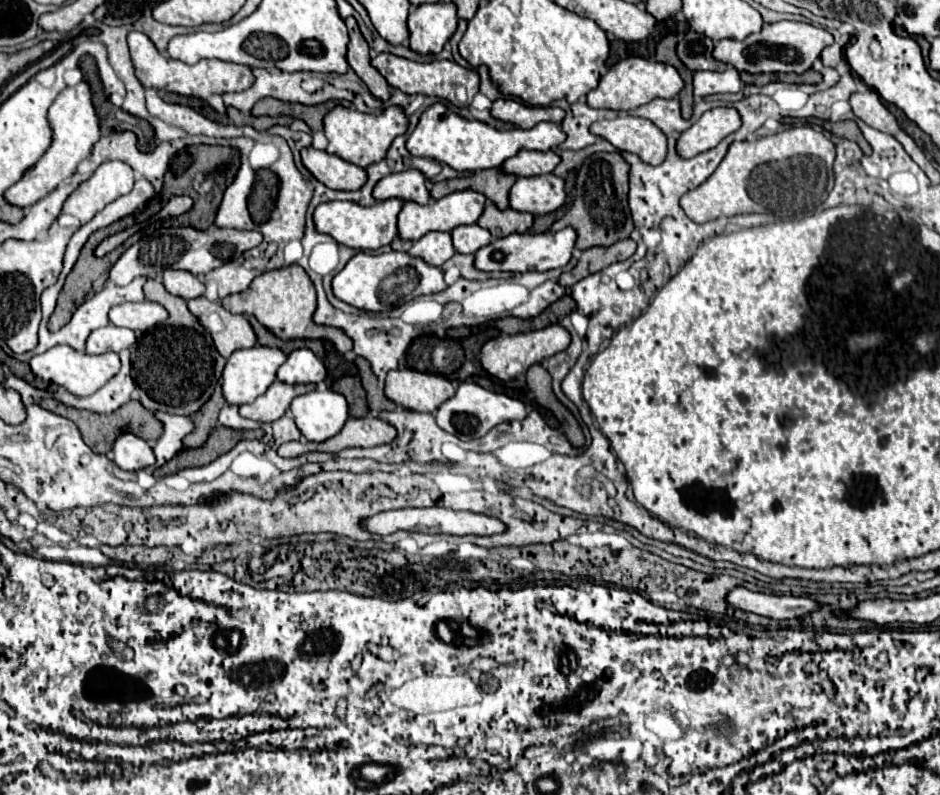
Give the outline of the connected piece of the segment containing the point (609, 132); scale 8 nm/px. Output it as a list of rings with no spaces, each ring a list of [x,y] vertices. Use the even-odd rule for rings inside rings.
[[[618,116],[612,120],[598,120],[590,126],[590,132],[606,138],[618,150],[638,154],[652,166],[662,164],[668,152],[666,134],[646,118]]]

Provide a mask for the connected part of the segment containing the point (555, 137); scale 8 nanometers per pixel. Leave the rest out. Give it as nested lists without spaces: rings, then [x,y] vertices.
[[[436,102],[428,106],[420,116],[420,122],[416,130],[410,134],[406,148],[412,156],[444,162],[454,170],[486,170],[486,168],[502,166],[508,158],[516,156],[522,148],[546,152],[546,150],[558,148],[564,140],[566,140],[564,130],[560,128],[560,124],[554,124],[554,122],[542,122],[530,130],[524,130],[524,128],[498,130],[480,120],[466,120],[456,112],[448,110],[446,104]]]

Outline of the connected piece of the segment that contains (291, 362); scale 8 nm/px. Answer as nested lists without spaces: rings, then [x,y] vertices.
[[[298,348],[278,370],[278,380],[288,384],[318,384],[326,378],[326,366],[310,348]]]

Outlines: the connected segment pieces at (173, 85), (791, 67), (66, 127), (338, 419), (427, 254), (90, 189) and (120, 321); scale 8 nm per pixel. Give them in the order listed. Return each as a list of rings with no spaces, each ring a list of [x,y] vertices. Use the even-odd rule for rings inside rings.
[[[130,32],[128,34],[128,46],[134,60],[136,76],[146,88],[158,88],[166,92],[176,92],[184,96],[196,96],[202,100],[208,100],[212,94],[224,94],[224,92],[242,92],[254,84],[252,70],[244,64],[224,62],[224,60],[200,60],[194,66],[188,66],[180,60],[172,60],[170,56],[156,50],[154,42],[144,32]]]
[[[782,20],[776,24],[764,24],[758,34],[750,34],[746,40],[720,40],[714,48],[714,58],[726,62],[738,70],[758,74],[758,72],[796,72],[802,74],[812,68],[820,52],[832,44],[834,38],[828,30],[812,26],[808,22]]]
[[[86,80],[76,86],[64,88],[58,94],[54,104],[50,106],[50,126],[54,128],[54,140],[46,150],[46,156],[42,156],[42,160],[38,160],[38,164],[34,164],[34,168],[30,168],[22,176],[22,180],[6,192],[6,200],[14,206],[28,208],[52,190],[56,190],[64,180],[68,180],[76,172],[80,160],[84,160],[92,152],[92,146],[100,140],[100,118],[92,102],[92,88]]]
[[[330,388],[296,396],[290,410],[302,436],[306,436],[310,442],[324,442],[336,436],[348,420],[346,398]]]
[[[428,232],[426,236],[414,242],[414,246],[410,248],[410,254],[426,260],[428,264],[442,266],[446,260],[450,260],[456,254],[454,244],[452,244],[452,234],[450,232]]]
[[[104,162],[98,170],[82,182],[76,192],[66,200],[62,212],[78,218],[78,224],[86,224],[106,204],[122,194],[128,194],[134,186],[134,170],[124,162]]]
[[[124,302],[110,310],[110,322],[116,326],[124,326],[130,330],[148,330],[156,324],[162,324],[166,320],[168,312],[158,302]]]

